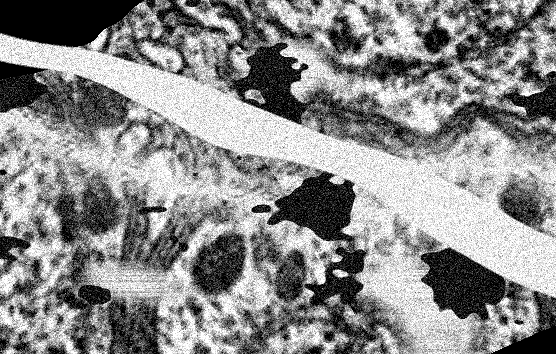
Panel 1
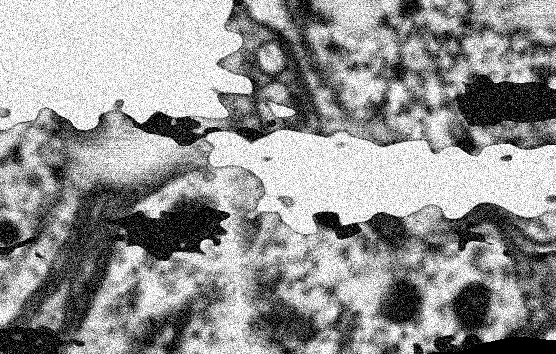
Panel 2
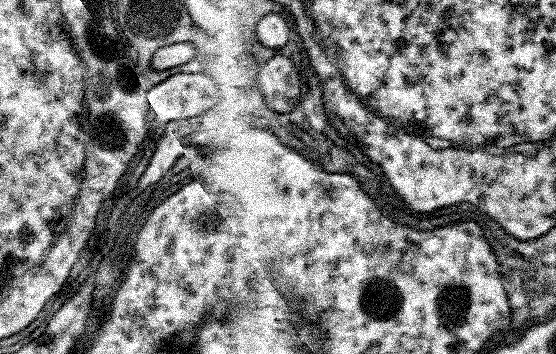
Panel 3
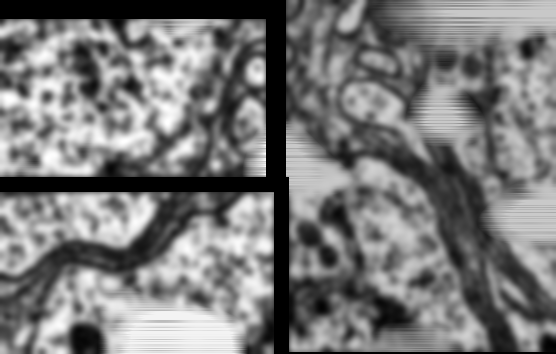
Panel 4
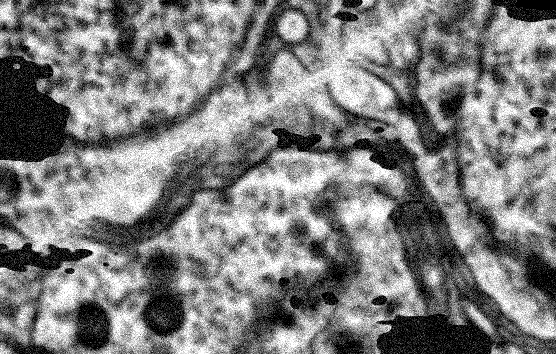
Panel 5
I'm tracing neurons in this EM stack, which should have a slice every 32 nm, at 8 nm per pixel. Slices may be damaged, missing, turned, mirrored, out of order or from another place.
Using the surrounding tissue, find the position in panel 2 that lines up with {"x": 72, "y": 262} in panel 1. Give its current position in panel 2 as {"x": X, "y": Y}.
{"x": 54, "y": 156}

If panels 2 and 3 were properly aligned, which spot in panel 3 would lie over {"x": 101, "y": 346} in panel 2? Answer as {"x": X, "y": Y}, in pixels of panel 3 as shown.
{"x": 120, "y": 349}

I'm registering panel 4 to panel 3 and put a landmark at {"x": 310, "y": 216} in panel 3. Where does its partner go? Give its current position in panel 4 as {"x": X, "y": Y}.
{"x": 230, "y": 254}

